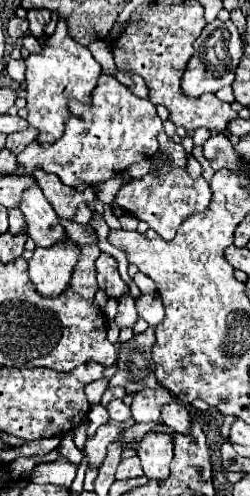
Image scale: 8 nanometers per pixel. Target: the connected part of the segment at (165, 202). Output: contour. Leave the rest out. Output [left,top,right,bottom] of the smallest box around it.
[114,131,212,239]

